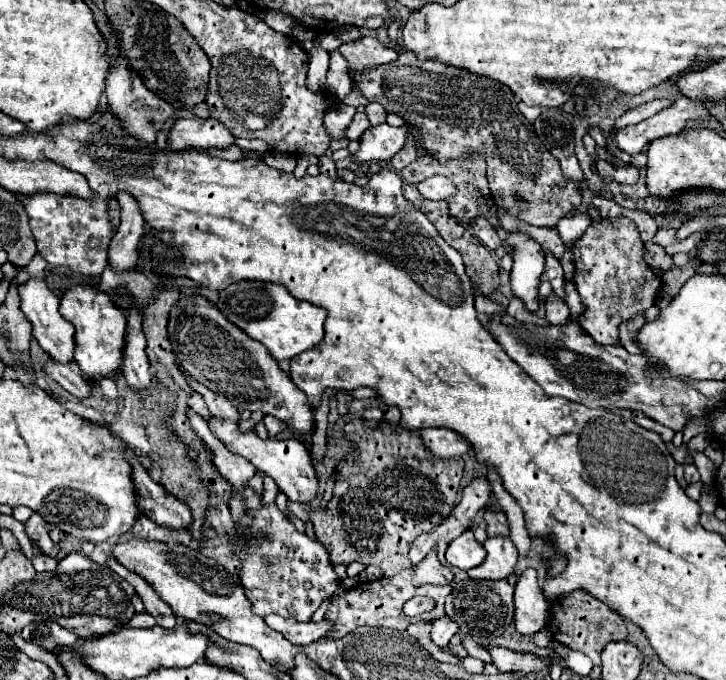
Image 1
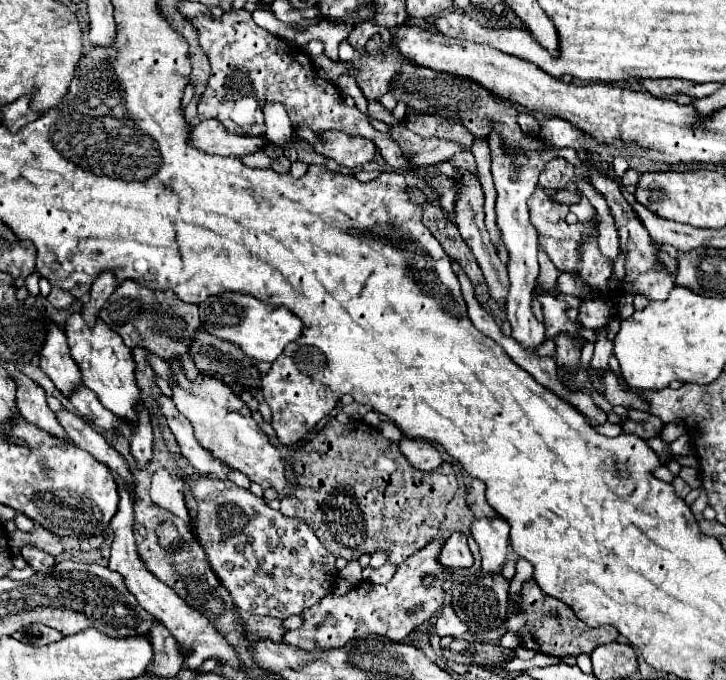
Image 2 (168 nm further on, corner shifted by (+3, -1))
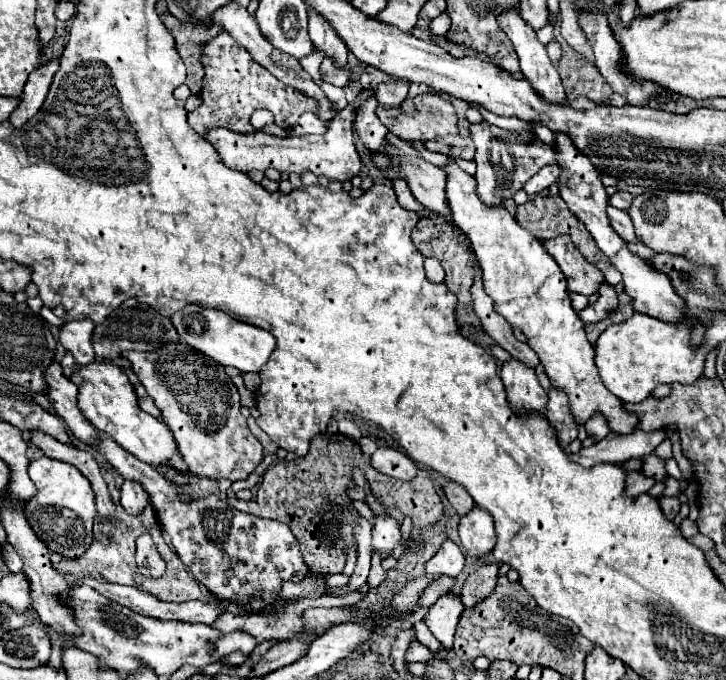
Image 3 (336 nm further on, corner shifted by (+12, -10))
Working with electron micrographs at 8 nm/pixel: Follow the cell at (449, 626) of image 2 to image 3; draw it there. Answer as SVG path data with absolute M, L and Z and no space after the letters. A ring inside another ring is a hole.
M448 592L438 598L438 602L430 608L430 612L424 618L426 626L440 640L444 648L452 648L454 632L462 610L464 610L464 604L460 602L460 596L454 592Z

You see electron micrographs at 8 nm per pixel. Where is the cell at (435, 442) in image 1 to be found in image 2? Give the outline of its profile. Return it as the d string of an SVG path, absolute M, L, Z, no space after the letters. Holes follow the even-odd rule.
M401 439L399 441L401 453L411 461L413 467L421 471L431 471L443 463L439 449L425 439Z

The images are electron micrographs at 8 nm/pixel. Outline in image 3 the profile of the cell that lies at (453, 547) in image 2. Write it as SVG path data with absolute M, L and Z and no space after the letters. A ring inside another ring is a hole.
M446 540L440 546L440 550L426 562L426 572L430 572L430 574L446 574L446 576L452 576L452 578L458 576L462 572L462 568L464 568L464 554L450 540Z

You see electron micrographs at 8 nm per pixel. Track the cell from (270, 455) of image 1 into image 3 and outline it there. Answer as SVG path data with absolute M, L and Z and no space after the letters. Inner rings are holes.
M166 342L162 348L152 352L128 350L120 356L124 356L132 364L132 372L138 376L140 384L146 388L148 396L162 412L162 422L172 430L190 474L206 476L212 480L228 478L230 482L234 482L248 478L250 472L262 462L262 446L250 434L246 418L240 414L240 394L222 364L214 362L206 354L200 354L184 342Z

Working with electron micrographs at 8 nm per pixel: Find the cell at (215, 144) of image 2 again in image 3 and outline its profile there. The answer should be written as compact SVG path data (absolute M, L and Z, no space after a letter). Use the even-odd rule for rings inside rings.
M364 88L356 96L354 102L348 102L348 106L336 114L336 118L328 124L328 130L320 136L270 136L264 132L252 132L252 134L236 134L226 128L214 128L206 134L206 140L218 150L222 162L234 170L250 172L250 170L268 170L276 168L280 174L304 174L314 172L316 176L326 176L328 180L346 182L358 176L360 172L360 156L354 146L354 130L352 122L360 106L368 100L368 96L374 96L374 88Z

